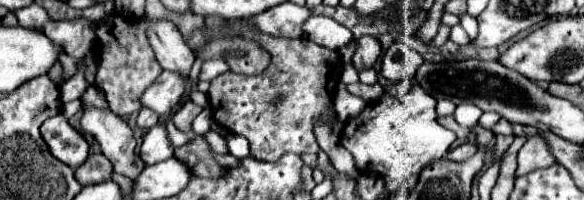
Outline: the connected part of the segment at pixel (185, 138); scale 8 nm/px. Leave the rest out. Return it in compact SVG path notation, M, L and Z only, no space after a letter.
M172 119L167 122L166 129L168 132L168 138L174 147L182 146L194 139L191 134L192 131L186 133L179 131L172 122Z

